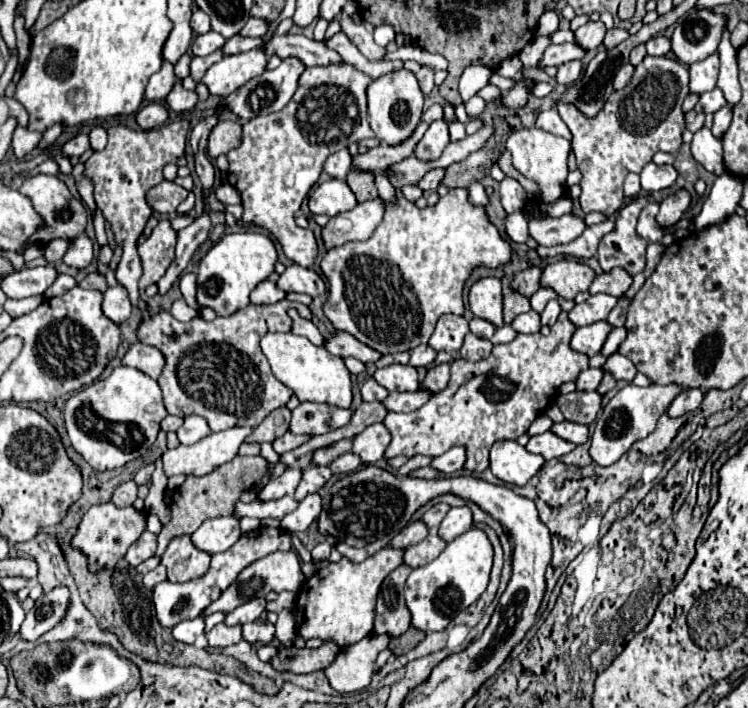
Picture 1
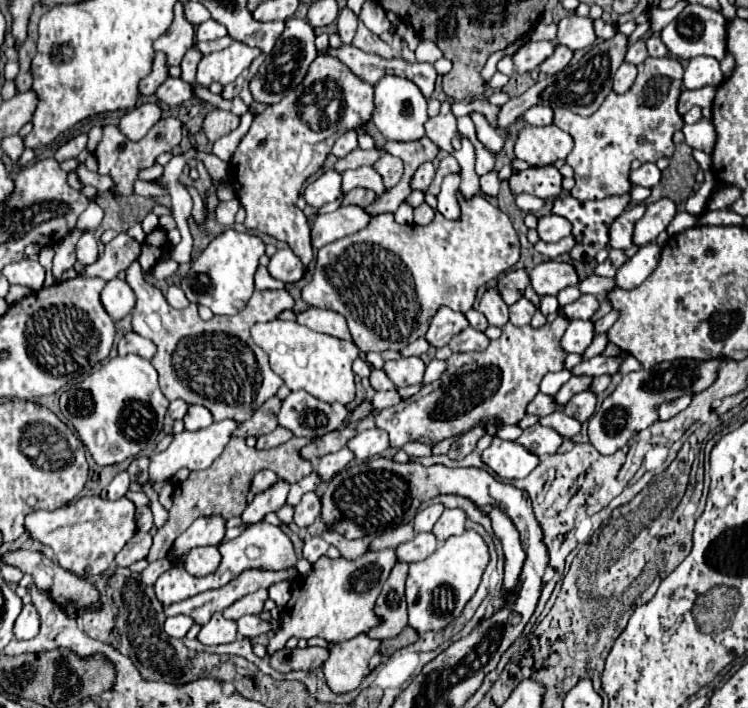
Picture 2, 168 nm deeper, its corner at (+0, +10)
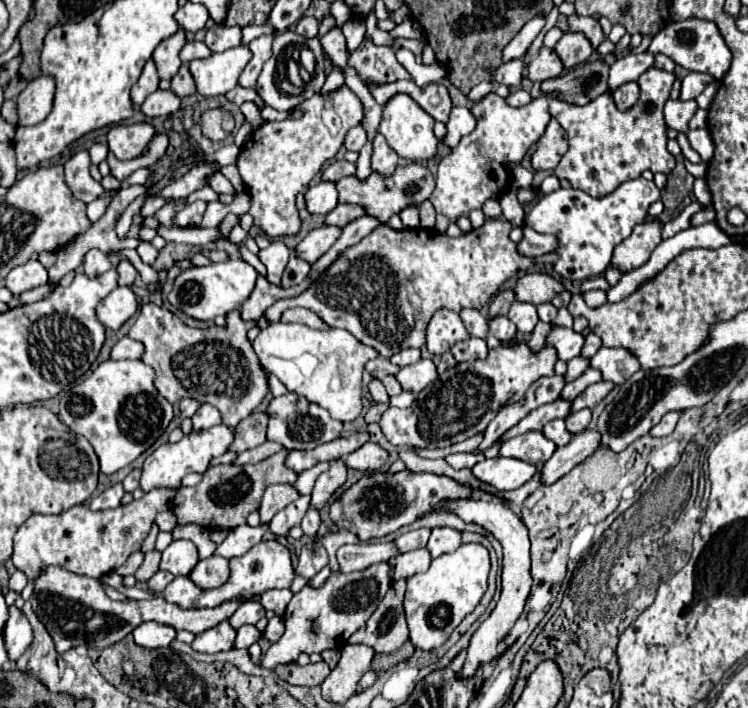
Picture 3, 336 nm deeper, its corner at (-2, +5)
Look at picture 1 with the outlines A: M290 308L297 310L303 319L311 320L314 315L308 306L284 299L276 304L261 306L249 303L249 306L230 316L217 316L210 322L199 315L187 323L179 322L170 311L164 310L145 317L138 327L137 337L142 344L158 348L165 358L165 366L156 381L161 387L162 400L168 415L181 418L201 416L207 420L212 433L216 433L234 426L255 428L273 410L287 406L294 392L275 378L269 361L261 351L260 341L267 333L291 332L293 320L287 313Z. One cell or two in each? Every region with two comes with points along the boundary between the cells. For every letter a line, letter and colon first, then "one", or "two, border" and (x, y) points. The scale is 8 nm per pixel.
A: one

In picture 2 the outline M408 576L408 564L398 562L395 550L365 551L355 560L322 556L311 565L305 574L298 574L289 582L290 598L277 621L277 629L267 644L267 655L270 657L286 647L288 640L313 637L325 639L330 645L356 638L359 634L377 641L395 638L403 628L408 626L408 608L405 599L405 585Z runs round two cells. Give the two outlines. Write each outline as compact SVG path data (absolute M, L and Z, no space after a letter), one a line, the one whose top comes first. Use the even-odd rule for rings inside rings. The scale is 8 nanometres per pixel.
M395 550L365 551L355 560L322 556L305 574L298 574L289 582L290 598L277 621L277 629L267 644L270 657L286 647L288 640L313 637L325 639L330 645L366 634L380 623L374 614L376 600L390 572L398 563Z
M398 562L381 589L374 606L374 614L380 623L366 631L366 637L377 641L395 638L408 626L408 608L405 599L405 585L408 564Z

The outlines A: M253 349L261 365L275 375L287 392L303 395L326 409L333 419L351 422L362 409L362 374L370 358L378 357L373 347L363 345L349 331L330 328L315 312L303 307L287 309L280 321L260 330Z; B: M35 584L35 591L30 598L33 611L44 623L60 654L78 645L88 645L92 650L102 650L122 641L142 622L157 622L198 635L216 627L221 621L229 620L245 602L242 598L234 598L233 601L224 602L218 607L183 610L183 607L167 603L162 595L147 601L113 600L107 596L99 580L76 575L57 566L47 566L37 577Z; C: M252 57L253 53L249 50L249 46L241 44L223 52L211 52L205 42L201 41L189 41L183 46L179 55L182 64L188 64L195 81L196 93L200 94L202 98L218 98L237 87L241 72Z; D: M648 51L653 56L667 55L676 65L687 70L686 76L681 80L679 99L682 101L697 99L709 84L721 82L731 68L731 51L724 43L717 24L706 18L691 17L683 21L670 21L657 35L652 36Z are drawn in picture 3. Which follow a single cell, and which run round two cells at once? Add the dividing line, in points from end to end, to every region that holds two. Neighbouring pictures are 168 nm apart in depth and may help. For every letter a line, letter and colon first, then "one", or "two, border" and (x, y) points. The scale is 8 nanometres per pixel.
A: two, border (280, 321), (306, 324), (309, 327), (318, 329), (328, 328)
B: one
C: two, border (212, 52), (209, 56), (196, 58), (188, 64)
D: two, border (687, 71), (707, 72), (716, 81)

